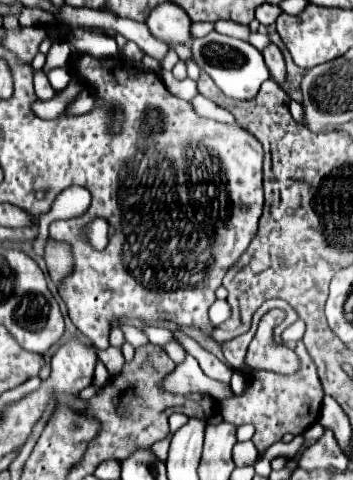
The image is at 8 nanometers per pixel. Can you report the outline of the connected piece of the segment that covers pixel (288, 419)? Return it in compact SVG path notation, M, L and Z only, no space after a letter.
M298 341L298 359L300 359L300 369L294 375L278 375L272 371L254 371L254 375L252 371L246 373L248 389L244 391L244 395L232 397L220 407L224 421L230 421L232 425L252 423L256 427L252 441L260 453L264 453L272 443L280 441L282 435L286 433L292 433L292 435L304 433L312 423L316 423L320 415L324 391L322 391L314 361L310 359L302 341Z

